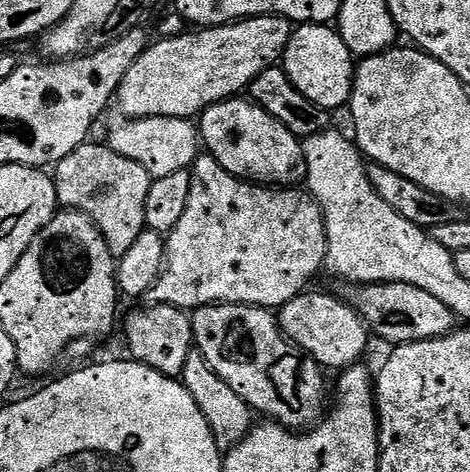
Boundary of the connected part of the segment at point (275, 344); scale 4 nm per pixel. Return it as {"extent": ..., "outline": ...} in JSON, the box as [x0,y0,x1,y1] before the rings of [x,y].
{"extent":[191,304,327,432],"outline":[[[236,304],[200,306],[198,310],[192,311],[191,321],[196,349],[200,350],[209,367],[227,384],[231,384],[231,389],[239,392],[239,396],[247,403],[250,410],[258,415],[265,414],[261,416],[294,432],[304,432],[321,421],[327,410],[326,371],[310,354],[305,354],[281,333],[281,323],[272,309]]]}

